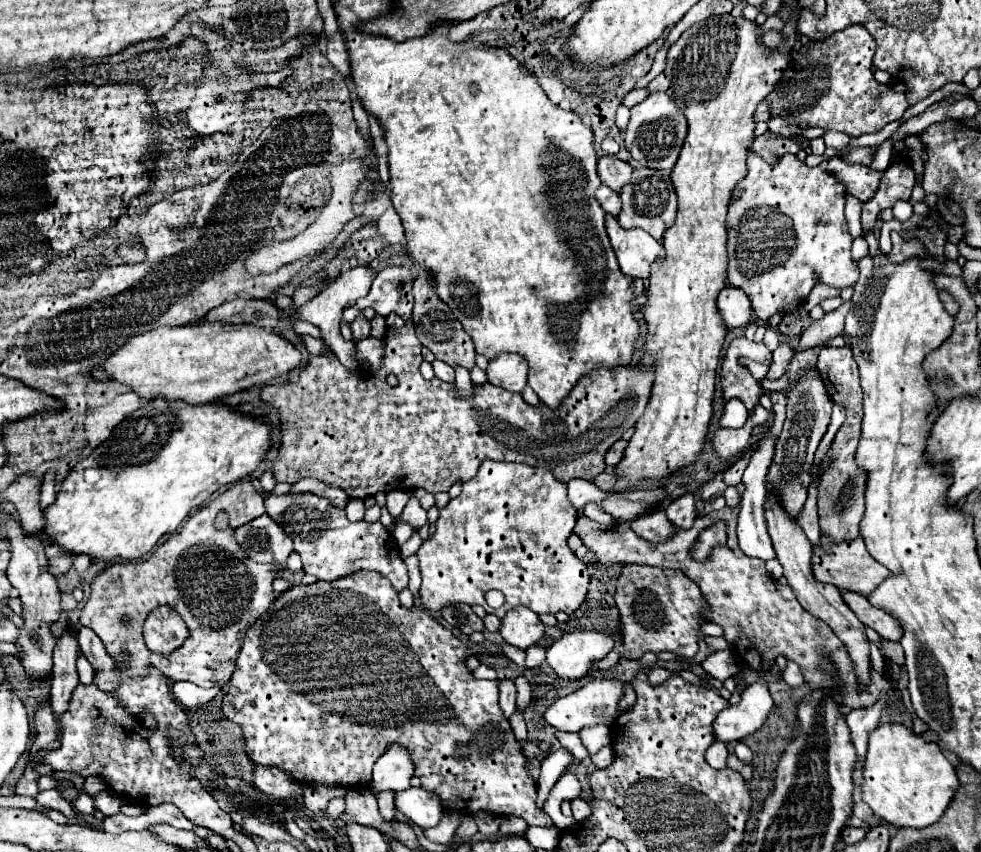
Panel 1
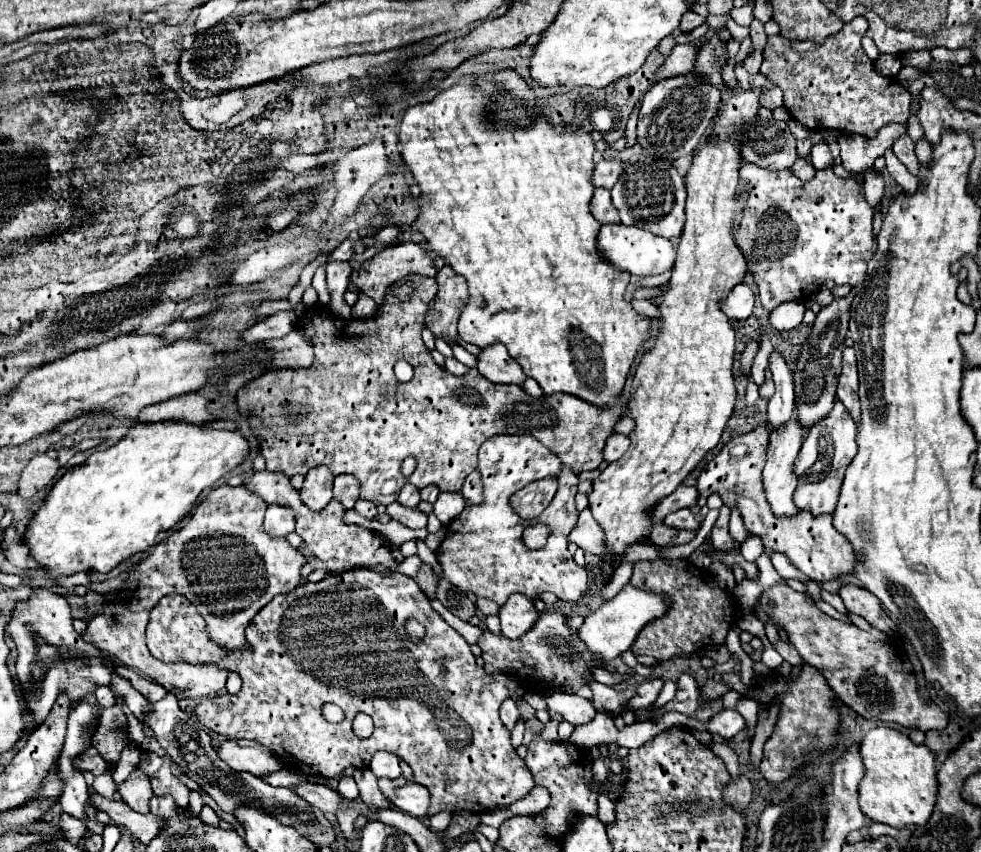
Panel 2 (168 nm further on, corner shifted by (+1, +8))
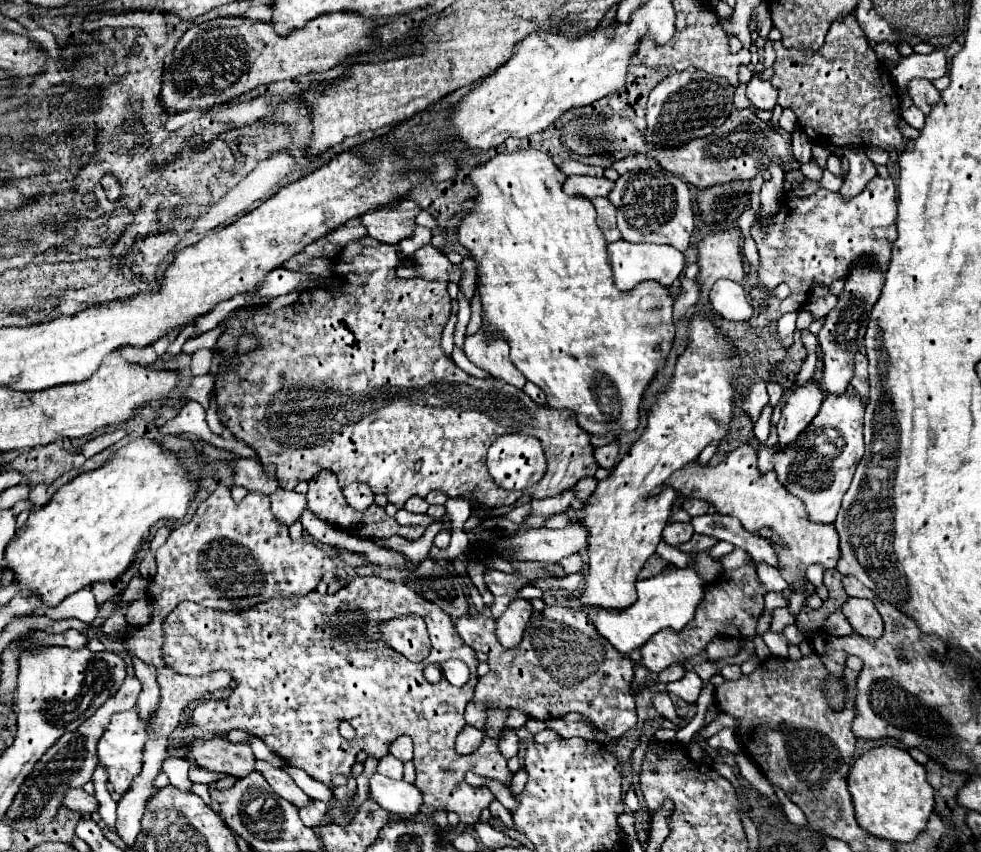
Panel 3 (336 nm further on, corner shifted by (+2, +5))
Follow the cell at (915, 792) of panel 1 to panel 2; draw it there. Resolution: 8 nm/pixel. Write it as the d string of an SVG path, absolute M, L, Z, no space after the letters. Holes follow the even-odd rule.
M876 727L866 733L860 743L866 773L860 781L860 809L878 823L904 829L908 825L922 825L930 819L938 799L936 755L924 743L918 745L902 731L890 727Z

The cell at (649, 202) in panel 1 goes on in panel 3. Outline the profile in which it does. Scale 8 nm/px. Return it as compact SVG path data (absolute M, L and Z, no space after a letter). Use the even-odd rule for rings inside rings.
M637 170L619 176L607 196L617 208L617 228L621 236L633 244L655 242L669 244L685 252L693 234L693 210L689 186L667 170Z

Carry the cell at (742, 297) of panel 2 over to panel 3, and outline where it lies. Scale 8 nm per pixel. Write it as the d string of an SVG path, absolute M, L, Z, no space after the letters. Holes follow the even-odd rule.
M717 280L709 292L709 300L713 310L727 320L745 322L753 314L751 302L743 286L733 280Z

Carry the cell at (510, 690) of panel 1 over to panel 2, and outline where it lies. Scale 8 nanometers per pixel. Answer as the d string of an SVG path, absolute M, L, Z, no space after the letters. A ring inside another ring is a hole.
M506 699L506 701L502 703L502 707L500 707L500 719L502 719L502 723L504 723L508 729L514 727L514 723L516 723L516 719L518 719L518 707L516 707L516 701L514 701L514 699Z

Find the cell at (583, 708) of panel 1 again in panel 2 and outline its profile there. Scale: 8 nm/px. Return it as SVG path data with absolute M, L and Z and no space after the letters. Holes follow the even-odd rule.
M548 691L546 693L546 703L548 703L550 711L562 715L572 725L590 723L596 715L592 701L588 701L580 695L564 693L564 691Z

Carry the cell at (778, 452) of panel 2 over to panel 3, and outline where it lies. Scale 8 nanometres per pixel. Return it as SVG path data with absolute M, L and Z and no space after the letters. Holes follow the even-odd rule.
M813 380L793 388L781 408L781 418L777 424L781 446L787 446L805 430L805 426L817 416L817 410L821 408L823 400L825 392Z

